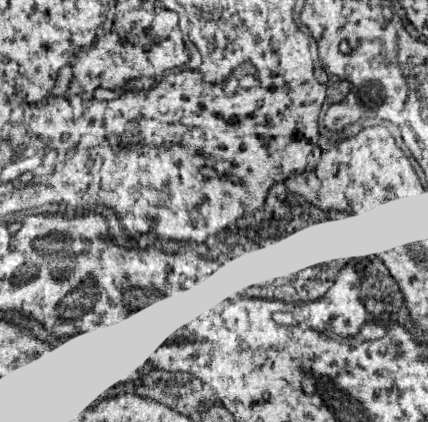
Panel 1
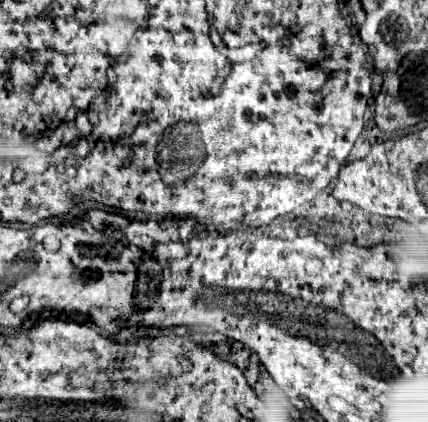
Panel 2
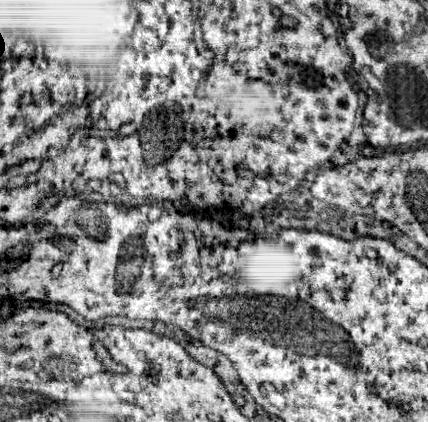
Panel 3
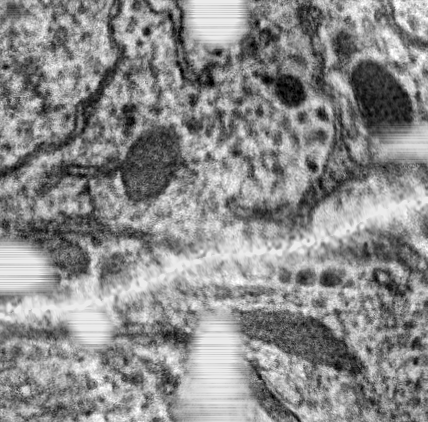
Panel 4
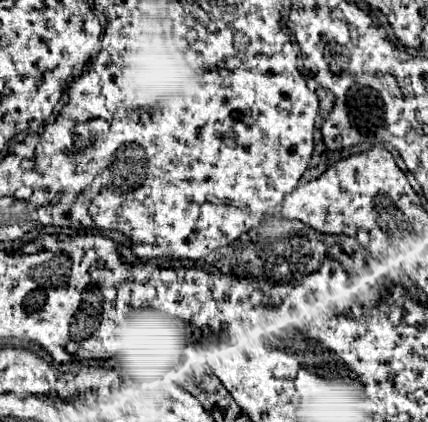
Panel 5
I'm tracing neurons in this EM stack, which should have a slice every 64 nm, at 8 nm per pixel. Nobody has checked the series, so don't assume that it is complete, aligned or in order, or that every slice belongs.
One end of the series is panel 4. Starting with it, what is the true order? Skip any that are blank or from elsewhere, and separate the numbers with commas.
4, 3, 2, 5, 1

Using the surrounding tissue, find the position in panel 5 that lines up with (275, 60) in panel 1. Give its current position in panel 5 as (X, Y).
(260, 63)

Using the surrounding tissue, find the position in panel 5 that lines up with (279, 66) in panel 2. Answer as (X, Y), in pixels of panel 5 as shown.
(229, 85)

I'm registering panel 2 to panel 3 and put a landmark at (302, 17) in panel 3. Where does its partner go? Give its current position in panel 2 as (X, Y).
(316, 17)

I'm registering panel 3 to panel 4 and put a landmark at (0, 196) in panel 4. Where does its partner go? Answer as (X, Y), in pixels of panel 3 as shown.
(23, 158)

